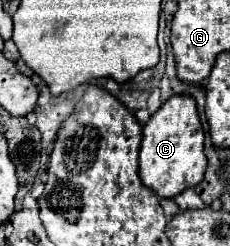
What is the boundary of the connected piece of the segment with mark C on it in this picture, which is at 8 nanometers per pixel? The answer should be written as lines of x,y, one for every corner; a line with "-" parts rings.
191,95
169,97
157,113
143,125
143,141
139,151
139,177
159,197
175,197
187,187
195,187
205,173
207,159
203,153
203,125

